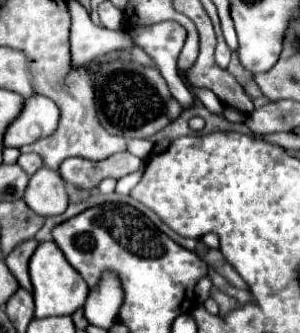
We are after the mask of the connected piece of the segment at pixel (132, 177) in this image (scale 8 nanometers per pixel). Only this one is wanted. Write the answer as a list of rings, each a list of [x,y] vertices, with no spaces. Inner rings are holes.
[[[145,158],[142,162],[140,169],[134,173],[127,175],[117,181],[115,190],[117,192],[129,193],[141,180],[143,173],[146,169],[146,162],[148,158]]]

